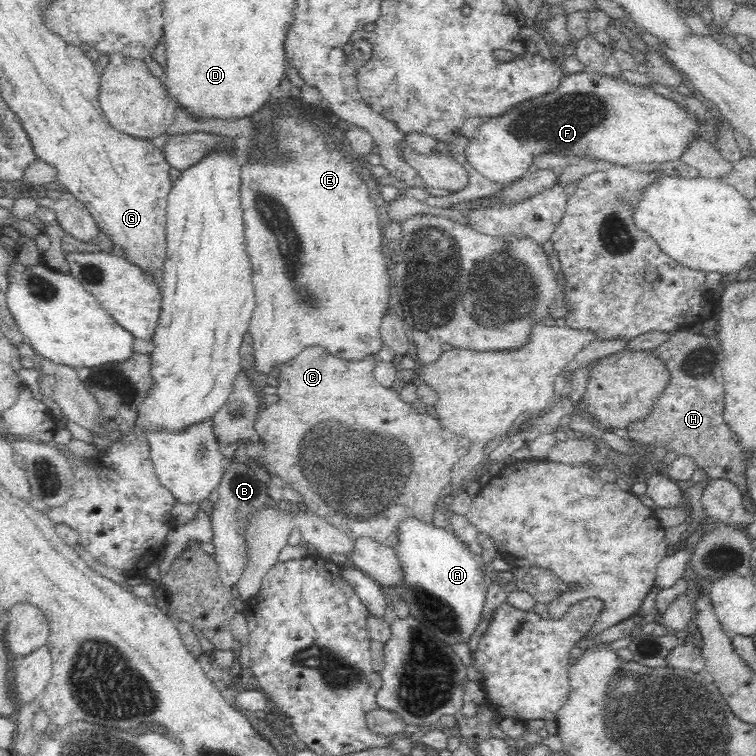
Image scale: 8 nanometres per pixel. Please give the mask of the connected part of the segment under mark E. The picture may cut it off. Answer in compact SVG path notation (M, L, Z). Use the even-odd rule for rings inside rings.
M274 116L270 119L272 119L272 131L275 134L276 152L280 155L286 154L286 156L280 160L275 160L275 162L266 156L262 160L250 156L241 165L241 189L239 190L245 221L245 244L253 268L252 282L256 301L256 308L253 310L248 329L249 335L253 338L253 358L255 358L253 360L253 370L257 370L259 374L269 375L274 368L279 368L280 364L284 364L284 362L292 361L292 358L296 358L302 350L306 350L308 346L314 346L314 344L326 348L332 356L346 361L364 360L364 358L373 355L377 357L377 353L384 347L380 326L382 318L386 316L386 310L390 308L388 302L390 302L392 277L387 271L386 260L382 254L383 228L381 222L378 221L376 206L372 203L368 193L372 183L365 172L361 174L356 172L358 163L347 146L343 144L336 147L336 144L327 138L326 134L320 131L312 121L292 116ZM294 294L304 294L304 302L296 304Z

